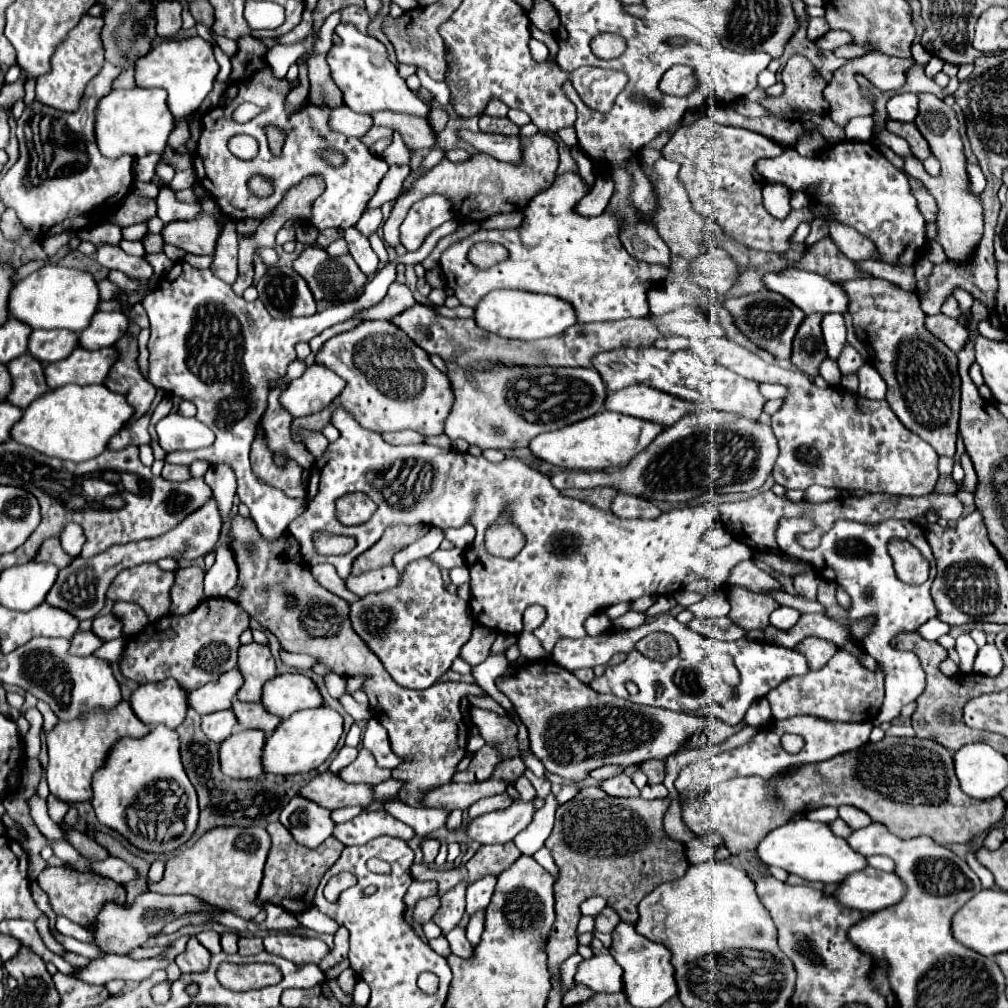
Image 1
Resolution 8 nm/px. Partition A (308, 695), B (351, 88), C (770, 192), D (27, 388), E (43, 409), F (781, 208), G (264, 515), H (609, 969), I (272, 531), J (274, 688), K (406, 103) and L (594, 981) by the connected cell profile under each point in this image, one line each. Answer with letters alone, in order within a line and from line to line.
A J
B K
C F
D
E
G I
H L

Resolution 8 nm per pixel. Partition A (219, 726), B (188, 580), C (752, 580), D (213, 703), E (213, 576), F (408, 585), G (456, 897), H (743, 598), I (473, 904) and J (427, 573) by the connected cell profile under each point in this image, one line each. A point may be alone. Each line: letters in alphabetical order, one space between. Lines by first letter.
A
B
C
D
E
F J
G
H
I

